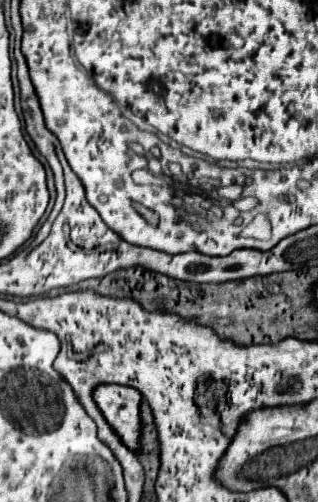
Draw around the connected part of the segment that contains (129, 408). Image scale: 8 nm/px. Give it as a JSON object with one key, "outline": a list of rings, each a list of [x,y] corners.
{"outline":[[[100,384],[92,392],[96,406],[118,434],[122,444],[130,450],[140,446],[140,402],[142,396],[138,390],[118,384]]]}

